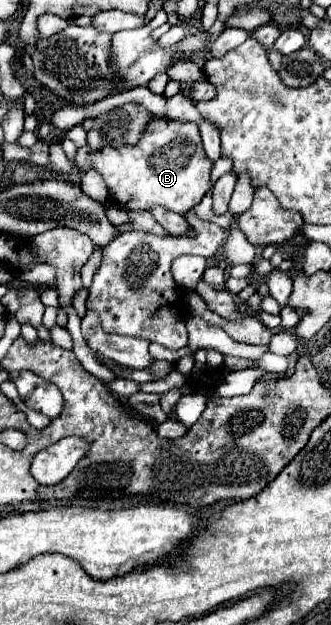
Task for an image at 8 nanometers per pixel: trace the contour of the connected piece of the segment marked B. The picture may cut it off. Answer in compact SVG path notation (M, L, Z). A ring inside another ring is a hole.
M151 120L135 148L103 148L91 152L85 144L77 150L75 166L79 170L97 170L107 182L109 194L119 208L125 210L153 210L163 206L169 212L185 214L201 202L211 188L211 162L203 152L199 128L195 124L181 124L177 120Z

